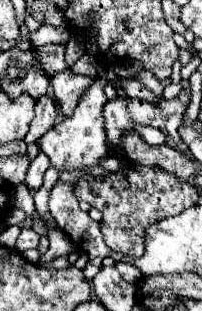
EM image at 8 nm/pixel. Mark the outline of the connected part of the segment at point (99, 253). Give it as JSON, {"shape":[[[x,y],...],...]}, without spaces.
{"shape":[[[57,181],[57,183],[53,185],[51,195],[49,195],[49,211],[51,211],[53,219],[59,223],[59,227],[67,233],[69,241],[71,241],[77,249],[81,249],[81,251],[89,257],[87,267],[83,269],[83,275],[85,275],[85,279],[87,279],[87,281],[89,281],[89,279],[93,279],[93,275],[101,269],[101,261],[103,261],[107,255],[115,257],[115,253],[113,253],[113,251],[105,245],[103,235],[101,235],[101,229],[99,229],[99,223],[97,223],[97,221],[93,221],[93,219],[89,217],[89,213],[81,211],[79,201],[77,201],[77,199],[75,199],[75,195],[73,195],[73,183],[67,183],[67,181]]]}

